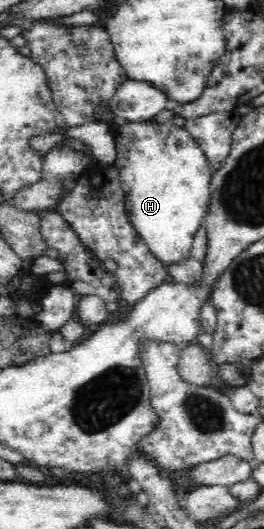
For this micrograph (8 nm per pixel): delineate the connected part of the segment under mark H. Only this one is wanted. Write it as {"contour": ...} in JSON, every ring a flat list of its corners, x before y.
{"contour":[[154,120,121,121,114,124,113,133,116,160,111,166,116,167,119,172,129,221,133,223,144,243,149,244,153,255,167,266,186,260,191,256,194,234,200,228,210,202,213,171,205,151,198,146,188,129,172,123,154,123]]}

